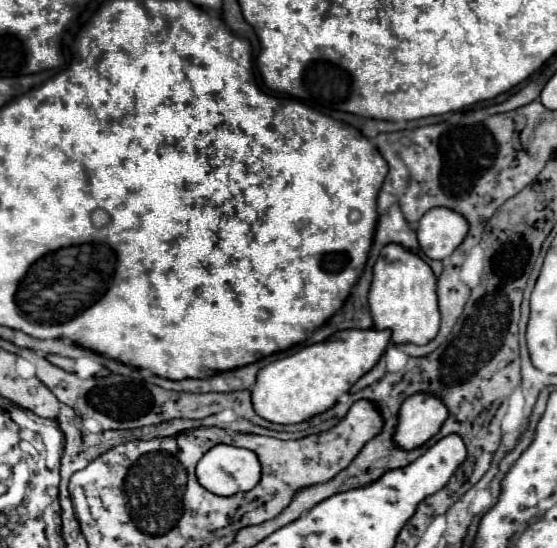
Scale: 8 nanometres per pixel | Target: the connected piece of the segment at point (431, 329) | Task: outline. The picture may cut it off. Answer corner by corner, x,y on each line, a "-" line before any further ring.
390,243
382,249
373,267
372,287
368,293
370,313
376,329
390,329
394,343
426,345
432,341
440,327
436,275
430,265
414,251

